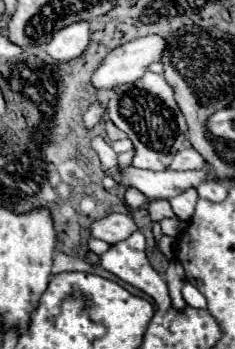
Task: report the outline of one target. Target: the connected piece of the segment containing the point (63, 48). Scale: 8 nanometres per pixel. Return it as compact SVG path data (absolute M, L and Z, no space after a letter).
M78 21L74 25L68 25L60 29L52 41L46 45L48 55L52 55L56 61L70 61L78 57L86 47L90 39L90 29L86 21Z

